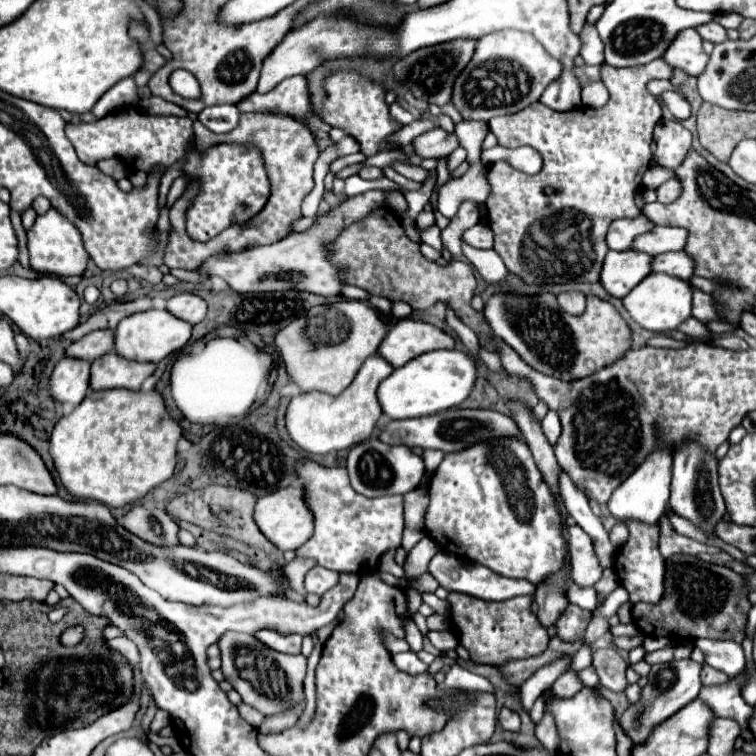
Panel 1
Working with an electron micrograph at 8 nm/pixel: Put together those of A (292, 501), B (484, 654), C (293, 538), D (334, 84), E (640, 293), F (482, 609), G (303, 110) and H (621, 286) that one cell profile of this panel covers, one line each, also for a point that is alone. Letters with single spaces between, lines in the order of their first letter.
A C
B F
D
E
G
H

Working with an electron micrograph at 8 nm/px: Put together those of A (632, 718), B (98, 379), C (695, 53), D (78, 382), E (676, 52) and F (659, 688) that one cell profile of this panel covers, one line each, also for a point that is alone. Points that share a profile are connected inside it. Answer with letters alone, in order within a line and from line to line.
A F
B
C E
D

